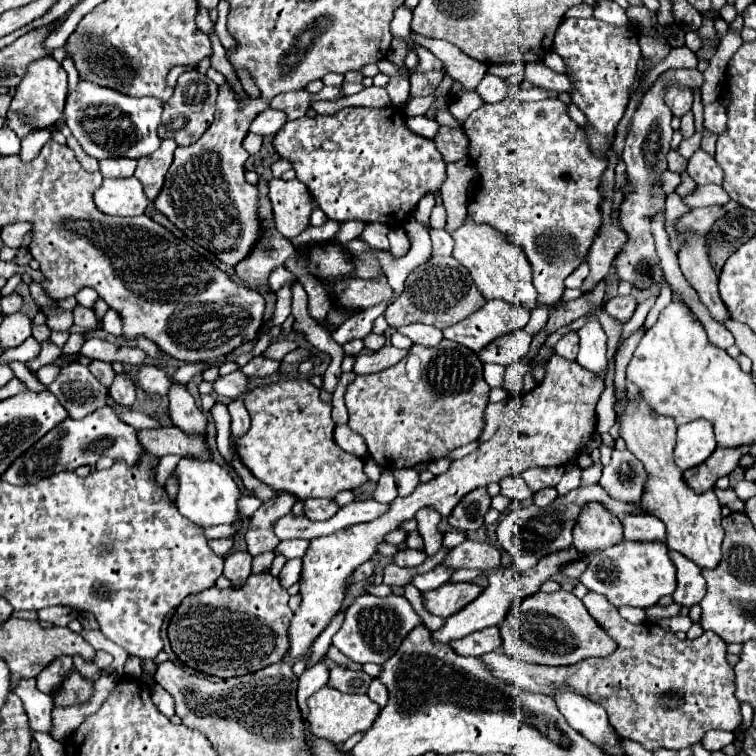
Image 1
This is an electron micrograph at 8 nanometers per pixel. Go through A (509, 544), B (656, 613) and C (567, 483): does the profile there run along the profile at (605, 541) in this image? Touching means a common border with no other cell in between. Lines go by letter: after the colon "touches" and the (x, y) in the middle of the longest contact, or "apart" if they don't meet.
A: touches (582, 511)
B: apart
C: apart

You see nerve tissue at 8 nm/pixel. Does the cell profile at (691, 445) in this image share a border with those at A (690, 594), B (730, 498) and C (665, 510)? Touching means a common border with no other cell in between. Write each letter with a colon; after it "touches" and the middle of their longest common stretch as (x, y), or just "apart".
A: apart
B: apart
C: touches (674, 451)

